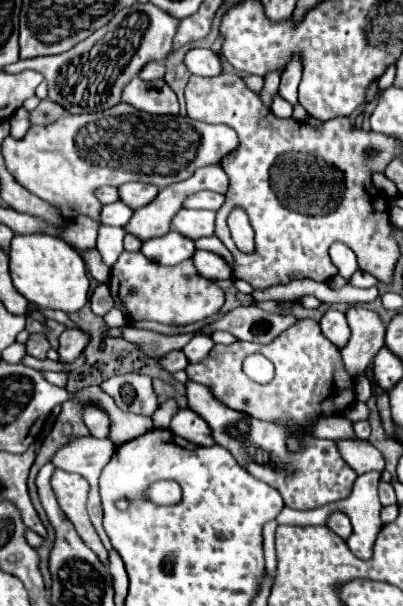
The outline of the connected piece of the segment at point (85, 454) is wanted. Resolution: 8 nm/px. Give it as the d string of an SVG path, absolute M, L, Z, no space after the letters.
M86 436L86 438L74 440L72 444L62 448L60 452L56 452L56 456L52 460L60 470L76 472L90 482L88 514L90 514L90 520L92 520L98 536L102 538L102 544L106 546L106 550L112 550L112 544L102 528L102 502L100 502L98 478L100 478L104 464L108 464L108 460L112 458L112 454L114 454L114 444L110 444L108 440L98 440L94 436Z

